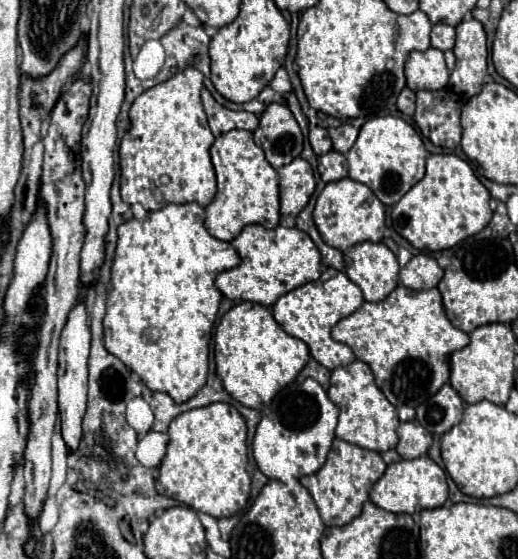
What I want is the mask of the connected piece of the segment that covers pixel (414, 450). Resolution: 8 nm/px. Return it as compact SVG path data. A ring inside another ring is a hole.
M417 421L401 423L397 429L397 435L399 435L397 453L403 459L417 459L421 455L427 455L429 447L433 443L431 433L425 427L421 427Z

